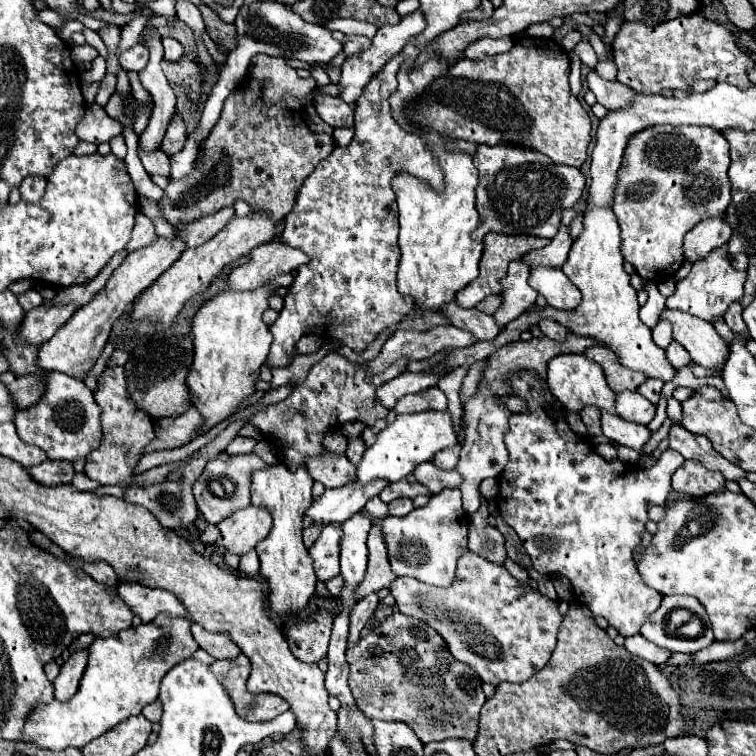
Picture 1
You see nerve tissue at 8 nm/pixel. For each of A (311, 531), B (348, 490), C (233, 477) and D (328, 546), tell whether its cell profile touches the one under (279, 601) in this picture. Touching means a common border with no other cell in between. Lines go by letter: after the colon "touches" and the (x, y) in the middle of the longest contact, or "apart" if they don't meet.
A: touches (303, 539)
B: touches (308, 506)
C: touches (251, 483)
D: touches (313, 563)

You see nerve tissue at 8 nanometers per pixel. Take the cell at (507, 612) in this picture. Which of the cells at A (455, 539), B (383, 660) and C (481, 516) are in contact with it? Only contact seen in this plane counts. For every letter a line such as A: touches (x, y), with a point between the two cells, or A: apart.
A: touches (432, 584)
B: touches (444, 641)
C: touches (484, 558)

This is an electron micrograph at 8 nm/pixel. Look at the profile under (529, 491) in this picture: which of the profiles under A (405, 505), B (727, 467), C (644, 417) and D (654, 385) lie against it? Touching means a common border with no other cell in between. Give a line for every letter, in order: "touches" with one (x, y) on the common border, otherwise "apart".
A: apart
B: touches (678, 452)
C: apart
D: apart

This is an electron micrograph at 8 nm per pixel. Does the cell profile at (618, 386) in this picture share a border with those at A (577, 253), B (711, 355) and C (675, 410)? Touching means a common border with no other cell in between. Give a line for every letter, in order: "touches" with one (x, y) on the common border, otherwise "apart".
A: touches (621, 363)
B: apart
C: apart

